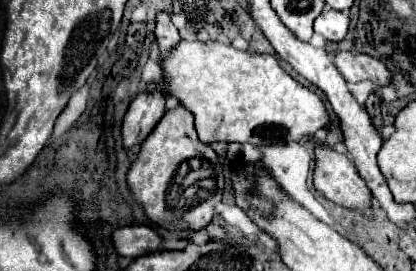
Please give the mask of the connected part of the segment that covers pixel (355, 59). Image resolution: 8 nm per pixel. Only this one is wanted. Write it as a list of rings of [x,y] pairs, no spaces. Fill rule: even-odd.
[[[339,51],[339,53],[335,53],[335,65],[337,65],[339,73],[351,83],[373,81],[379,89],[391,85],[389,69],[385,69],[385,65],[371,55]]]

